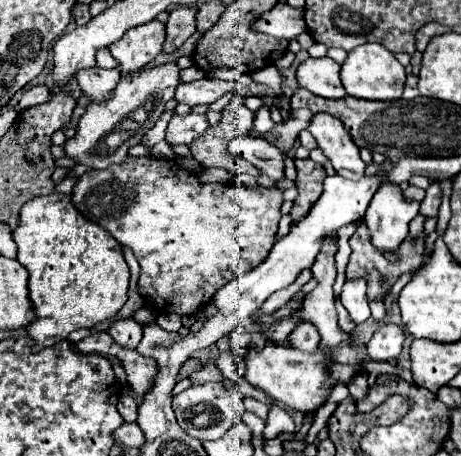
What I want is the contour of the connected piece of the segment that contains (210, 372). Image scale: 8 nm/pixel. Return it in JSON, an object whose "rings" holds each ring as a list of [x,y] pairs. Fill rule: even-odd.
{"rings":[[[212,360],[205,364],[199,372],[195,372],[195,374],[191,376],[191,380],[193,380],[195,384],[203,384],[203,382],[209,382],[209,380],[213,380],[213,382],[223,382],[225,376],[217,370],[216,361]]]}

